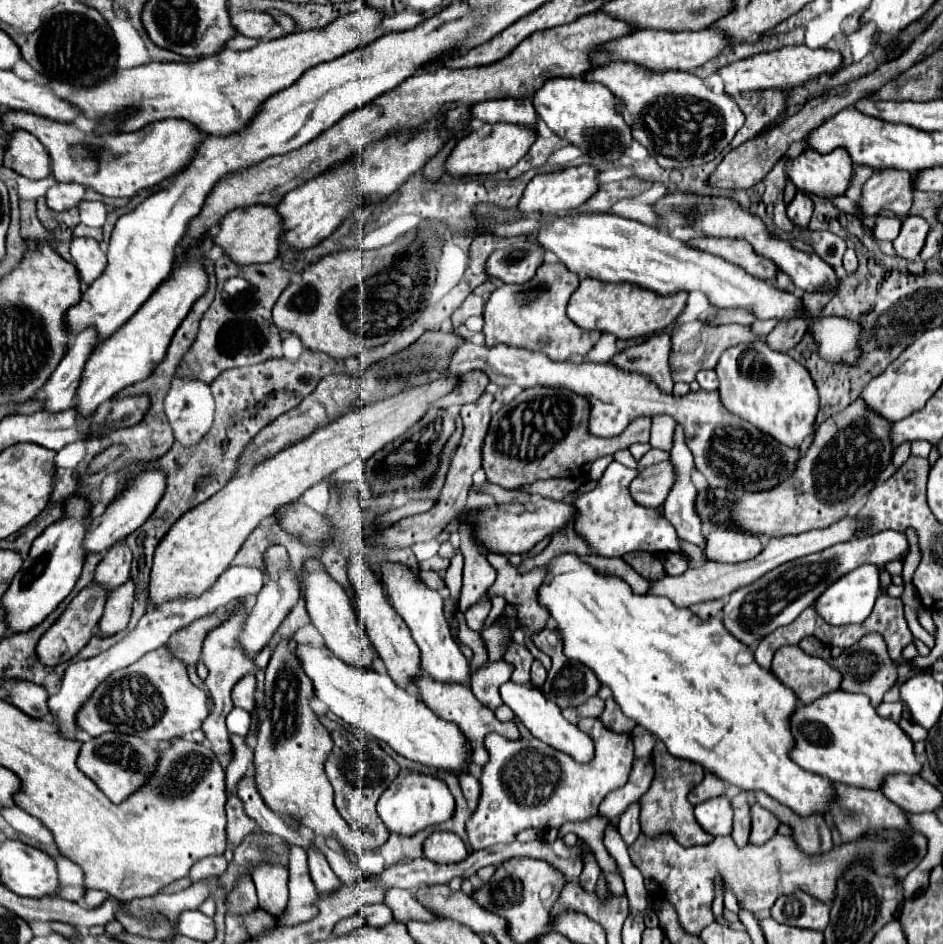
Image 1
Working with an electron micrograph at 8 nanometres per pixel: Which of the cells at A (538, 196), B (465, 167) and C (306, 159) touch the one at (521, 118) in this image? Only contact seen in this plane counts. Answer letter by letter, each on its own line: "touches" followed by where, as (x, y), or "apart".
A: apart
B: touches (507, 123)
C: touches (500, 99)

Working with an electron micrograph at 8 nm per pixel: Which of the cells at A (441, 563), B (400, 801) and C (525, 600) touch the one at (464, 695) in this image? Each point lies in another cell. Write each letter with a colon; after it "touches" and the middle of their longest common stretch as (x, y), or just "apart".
A: apart
B: apart
C: apart

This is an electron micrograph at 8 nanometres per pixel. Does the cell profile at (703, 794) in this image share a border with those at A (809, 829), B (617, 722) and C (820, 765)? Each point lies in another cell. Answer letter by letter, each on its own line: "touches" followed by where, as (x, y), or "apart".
A: apart
B: apart
C: apart

